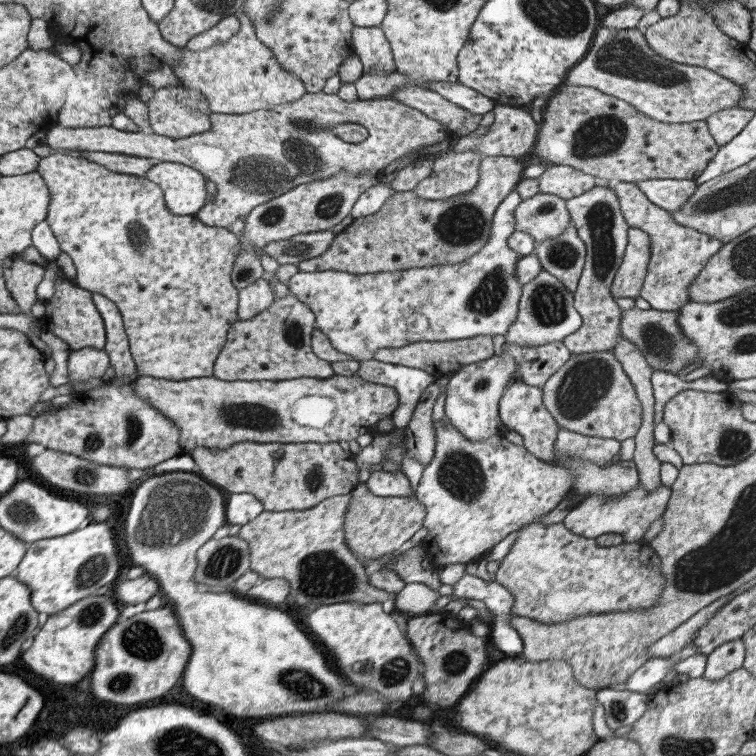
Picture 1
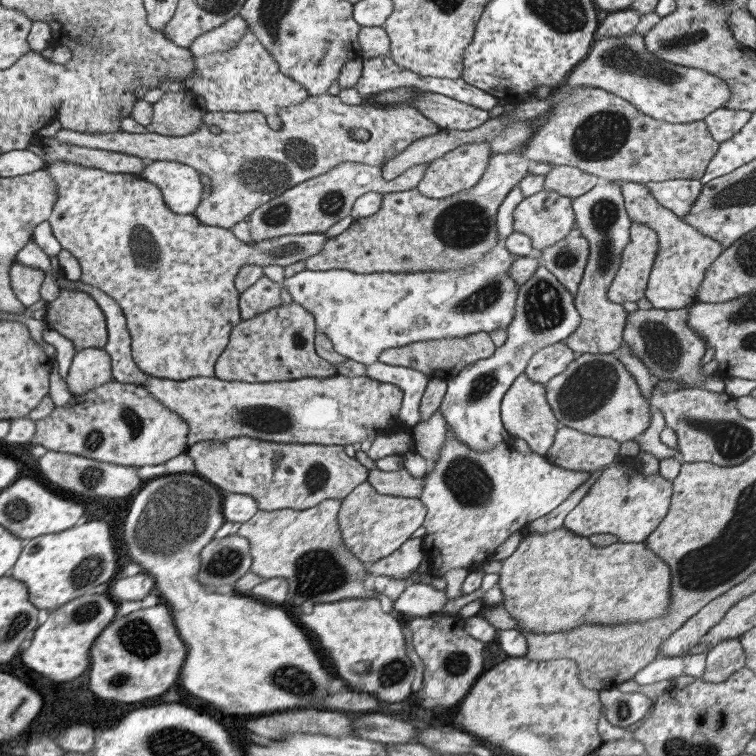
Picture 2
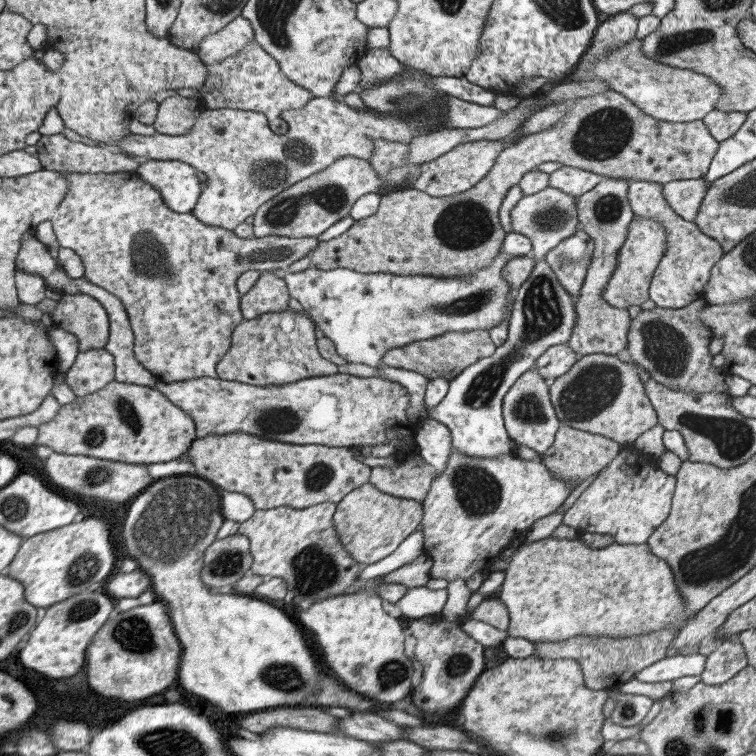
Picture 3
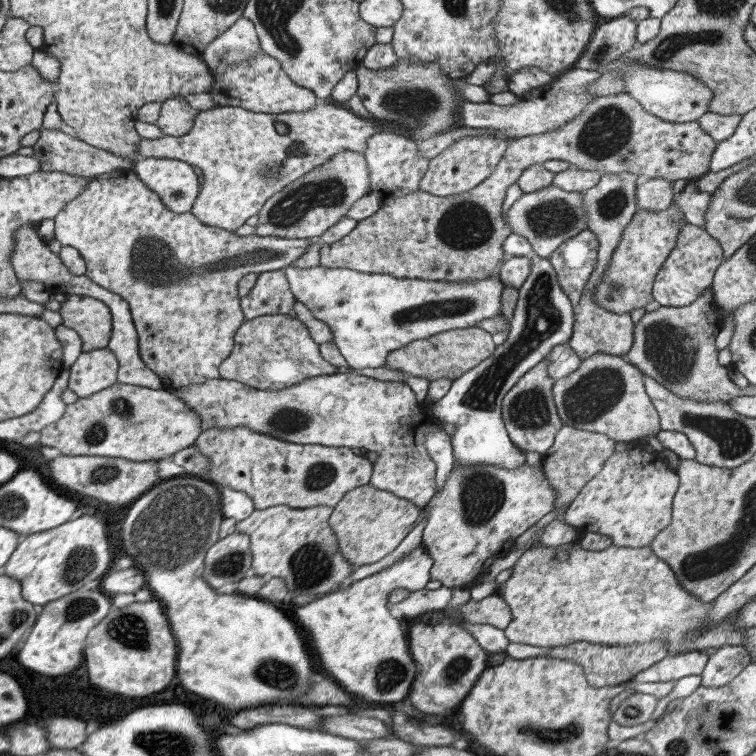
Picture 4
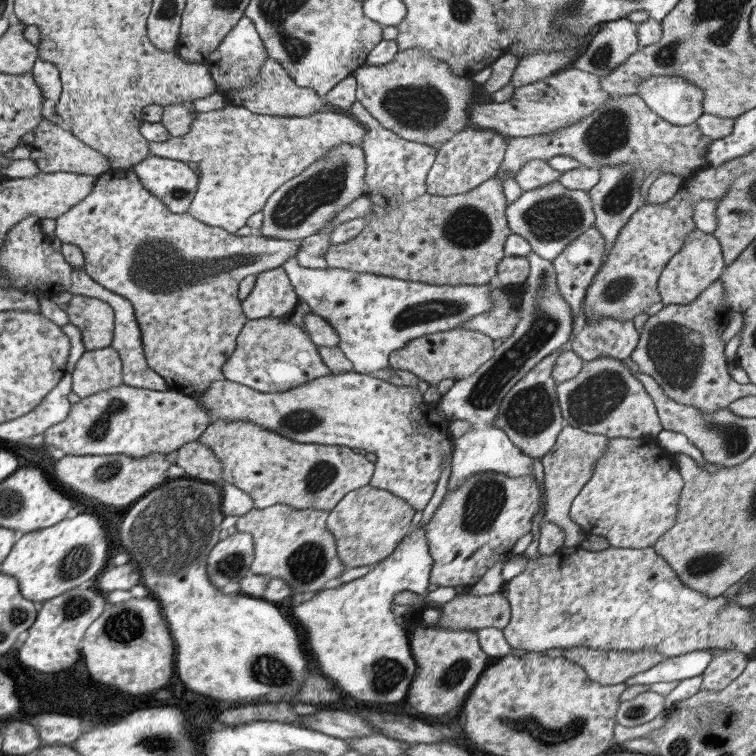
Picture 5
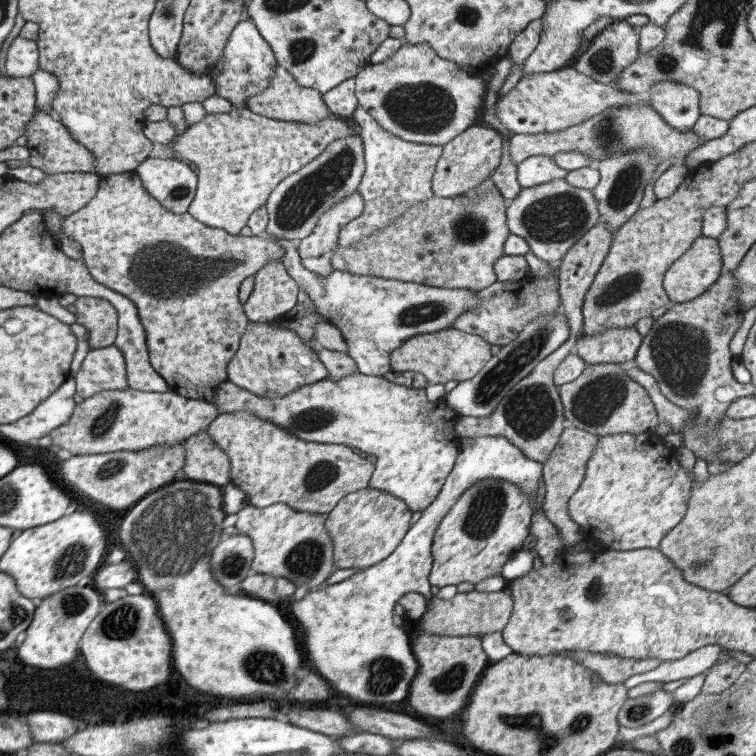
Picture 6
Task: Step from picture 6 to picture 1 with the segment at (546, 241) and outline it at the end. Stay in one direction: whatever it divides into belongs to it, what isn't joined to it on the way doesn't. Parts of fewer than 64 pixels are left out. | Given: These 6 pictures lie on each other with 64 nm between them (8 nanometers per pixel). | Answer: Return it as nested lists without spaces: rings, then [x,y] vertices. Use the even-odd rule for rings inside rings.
[[[535,193],[526,199],[521,199],[514,210],[514,230],[529,234],[535,242],[556,239],[570,224],[565,201],[555,195]]]

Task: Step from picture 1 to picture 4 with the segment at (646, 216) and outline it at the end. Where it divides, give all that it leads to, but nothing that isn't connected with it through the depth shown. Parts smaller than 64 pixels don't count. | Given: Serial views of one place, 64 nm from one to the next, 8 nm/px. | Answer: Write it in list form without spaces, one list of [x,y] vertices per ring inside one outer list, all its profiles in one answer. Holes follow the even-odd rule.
[[[663,178],[640,179],[635,184],[637,210],[664,211],[672,203],[671,182]],[[685,223],[678,228],[677,240],[671,249],[669,256],[661,263],[661,268],[655,275],[651,294],[655,302],[660,306],[684,307],[691,304],[705,289],[710,288],[710,284],[715,274],[715,269],[721,264],[723,259],[722,248],[712,236],[709,236],[701,227]]]

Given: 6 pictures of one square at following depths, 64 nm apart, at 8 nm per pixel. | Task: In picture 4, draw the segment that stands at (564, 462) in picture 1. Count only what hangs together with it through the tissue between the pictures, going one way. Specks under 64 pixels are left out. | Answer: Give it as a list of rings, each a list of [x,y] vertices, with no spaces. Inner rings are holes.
[[[539,362],[518,378],[517,383],[513,384],[502,399],[501,421],[509,440],[522,452],[532,451],[542,456],[551,447],[555,433],[563,425],[553,404],[552,382],[553,380],[547,376],[546,364]]]

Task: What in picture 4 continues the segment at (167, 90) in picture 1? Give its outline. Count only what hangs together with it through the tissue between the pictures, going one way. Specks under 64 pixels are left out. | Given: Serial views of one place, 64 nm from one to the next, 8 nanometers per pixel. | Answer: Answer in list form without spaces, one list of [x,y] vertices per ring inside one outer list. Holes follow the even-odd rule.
[[[168,98],[160,103],[160,113],[154,122],[163,135],[183,136],[199,110],[191,108],[183,98]]]

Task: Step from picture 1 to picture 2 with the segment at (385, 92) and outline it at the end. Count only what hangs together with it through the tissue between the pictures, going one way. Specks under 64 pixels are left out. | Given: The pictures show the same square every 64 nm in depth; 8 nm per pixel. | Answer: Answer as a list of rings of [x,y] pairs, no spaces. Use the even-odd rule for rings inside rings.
[[[373,57],[361,61],[362,69],[360,77],[353,87],[363,97],[367,97],[382,90],[391,90],[402,86],[412,86],[421,91],[434,92],[435,94],[448,96],[449,98],[453,98],[453,100],[464,102],[469,106],[474,106],[481,110],[491,110],[498,101],[494,96],[491,96],[491,94],[483,92],[483,90],[476,86],[467,84],[461,77],[456,78],[455,80],[435,77],[422,78],[422,76],[395,64],[391,57]]]

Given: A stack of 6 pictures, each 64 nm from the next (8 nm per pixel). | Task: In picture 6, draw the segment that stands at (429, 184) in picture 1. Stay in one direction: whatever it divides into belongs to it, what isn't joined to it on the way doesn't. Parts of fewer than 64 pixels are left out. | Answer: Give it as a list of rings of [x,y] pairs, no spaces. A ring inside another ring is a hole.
[[[476,123],[468,126],[461,134],[444,144],[430,181],[434,196],[447,198],[463,195],[489,179],[491,172],[500,161],[503,143],[501,137],[502,135],[491,126]]]

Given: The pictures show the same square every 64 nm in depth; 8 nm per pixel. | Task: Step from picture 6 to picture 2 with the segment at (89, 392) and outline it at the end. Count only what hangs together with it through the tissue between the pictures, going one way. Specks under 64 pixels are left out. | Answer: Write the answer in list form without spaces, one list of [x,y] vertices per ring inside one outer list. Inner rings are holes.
[[[94,348],[76,351],[68,368],[68,373],[64,378],[68,391],[72,396],[83,395],[87,390],[93,390],[111,380],[110,356],[105,350]]]

